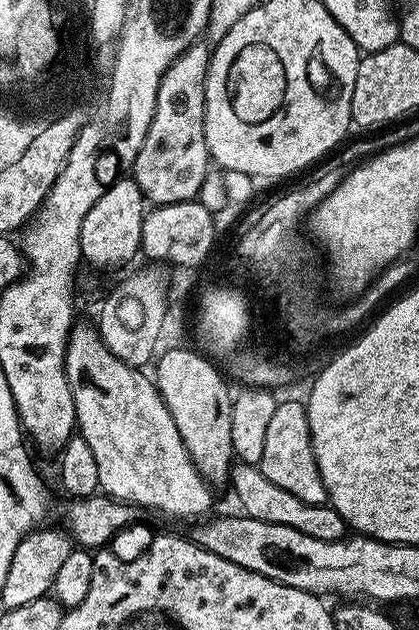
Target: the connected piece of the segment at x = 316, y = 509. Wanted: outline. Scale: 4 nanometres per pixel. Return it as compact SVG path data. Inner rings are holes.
M238 462L231 471L231 488L241 502L240 510L252 519L271 521L271 525L291 525L299 529L299 533L307 533L307 537L315 537L319 541L335 541L347 535L345 523L339 513L328 505L307 505L287 493L287 489L279 489L279 485L271 485L267 477L263 477L260 466Z

